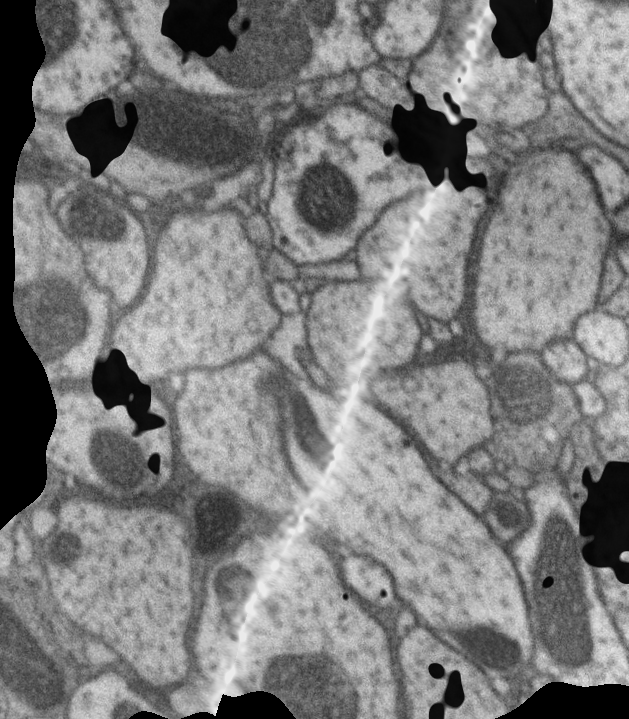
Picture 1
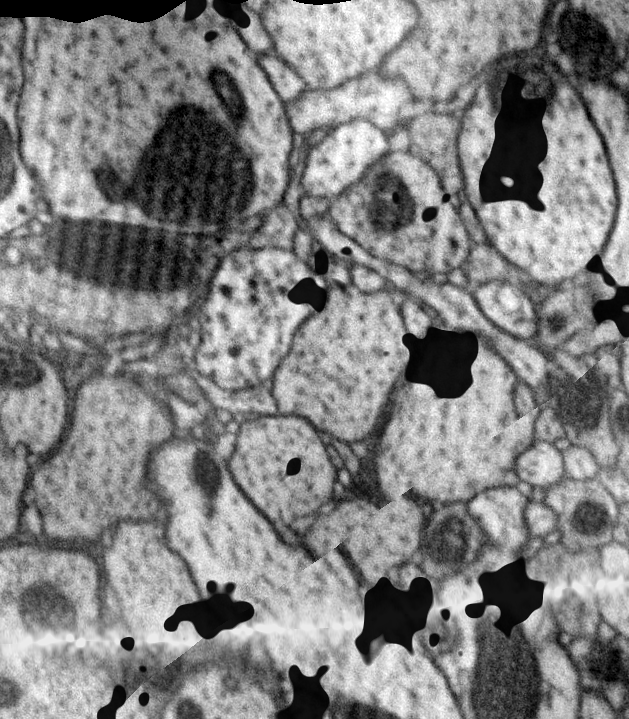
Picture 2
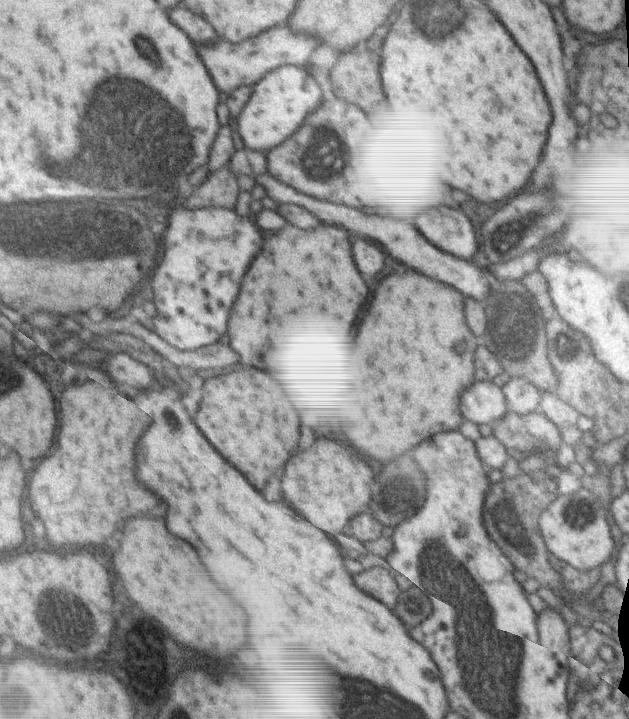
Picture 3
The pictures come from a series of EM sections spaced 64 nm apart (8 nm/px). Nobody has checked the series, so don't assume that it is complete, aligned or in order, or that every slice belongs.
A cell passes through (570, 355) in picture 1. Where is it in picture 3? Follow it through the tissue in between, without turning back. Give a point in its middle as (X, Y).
(504, 660)

